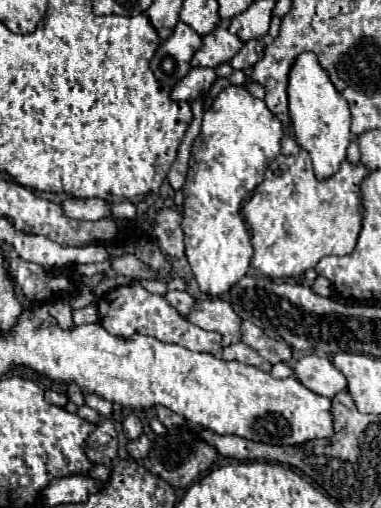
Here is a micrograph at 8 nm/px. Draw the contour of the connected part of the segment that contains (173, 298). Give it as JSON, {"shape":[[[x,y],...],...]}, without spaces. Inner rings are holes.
{"shape":[[[166,292],[166,300],[170,302],[170,306],[174,306],[182,316],[188,316],[196,304],[196,300],[188,294],[188,292]]]}

